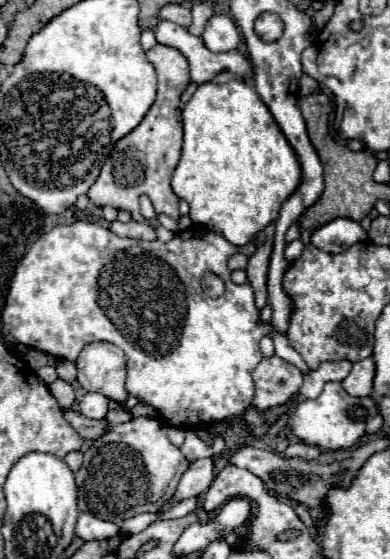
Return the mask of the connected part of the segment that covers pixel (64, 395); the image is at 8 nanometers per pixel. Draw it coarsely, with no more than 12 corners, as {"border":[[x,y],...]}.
{"border":[[58,377],[50,383],[50,393],[62,409],[74,403],[74,387]]}

